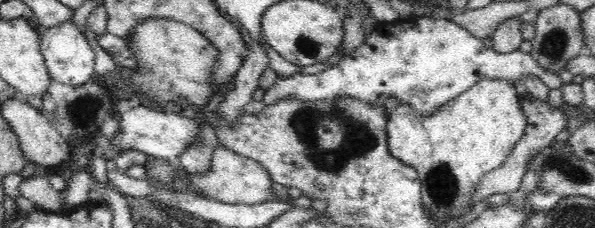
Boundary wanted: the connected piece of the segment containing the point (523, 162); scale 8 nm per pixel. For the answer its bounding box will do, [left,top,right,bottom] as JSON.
[472,89,570,205]

